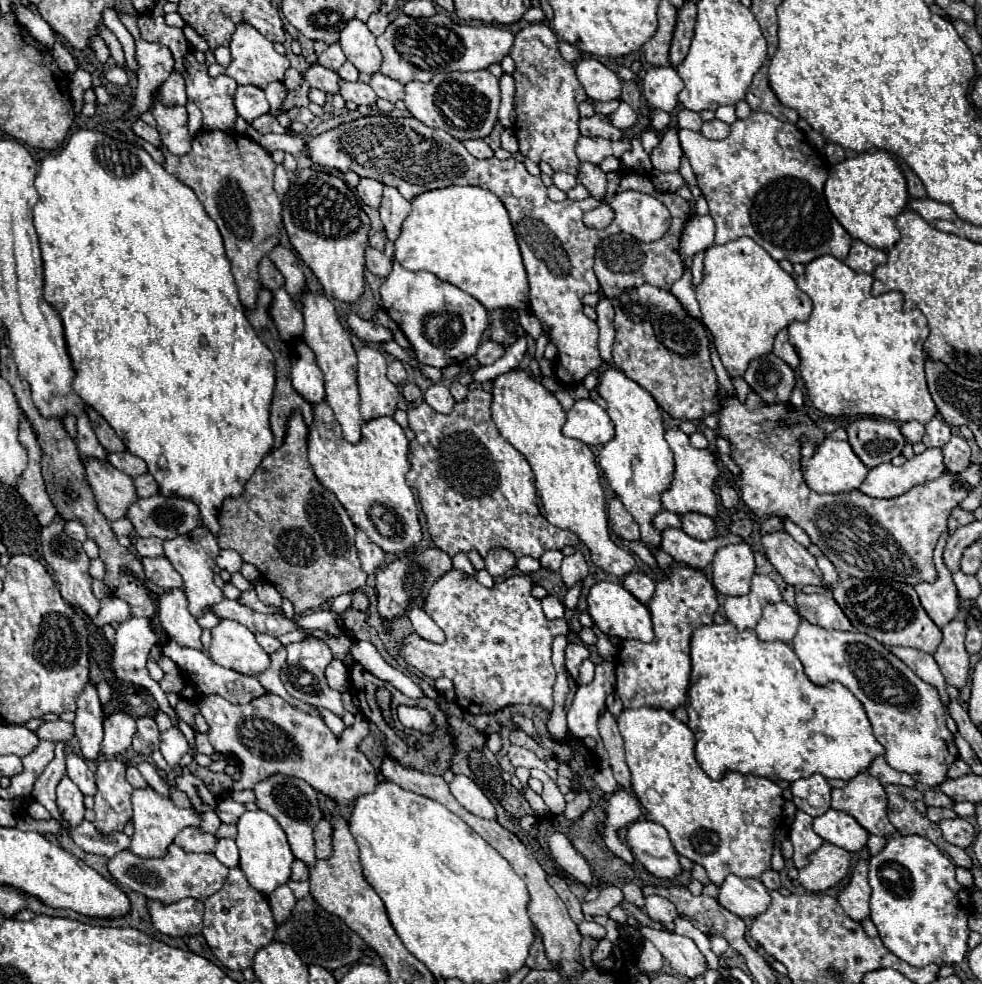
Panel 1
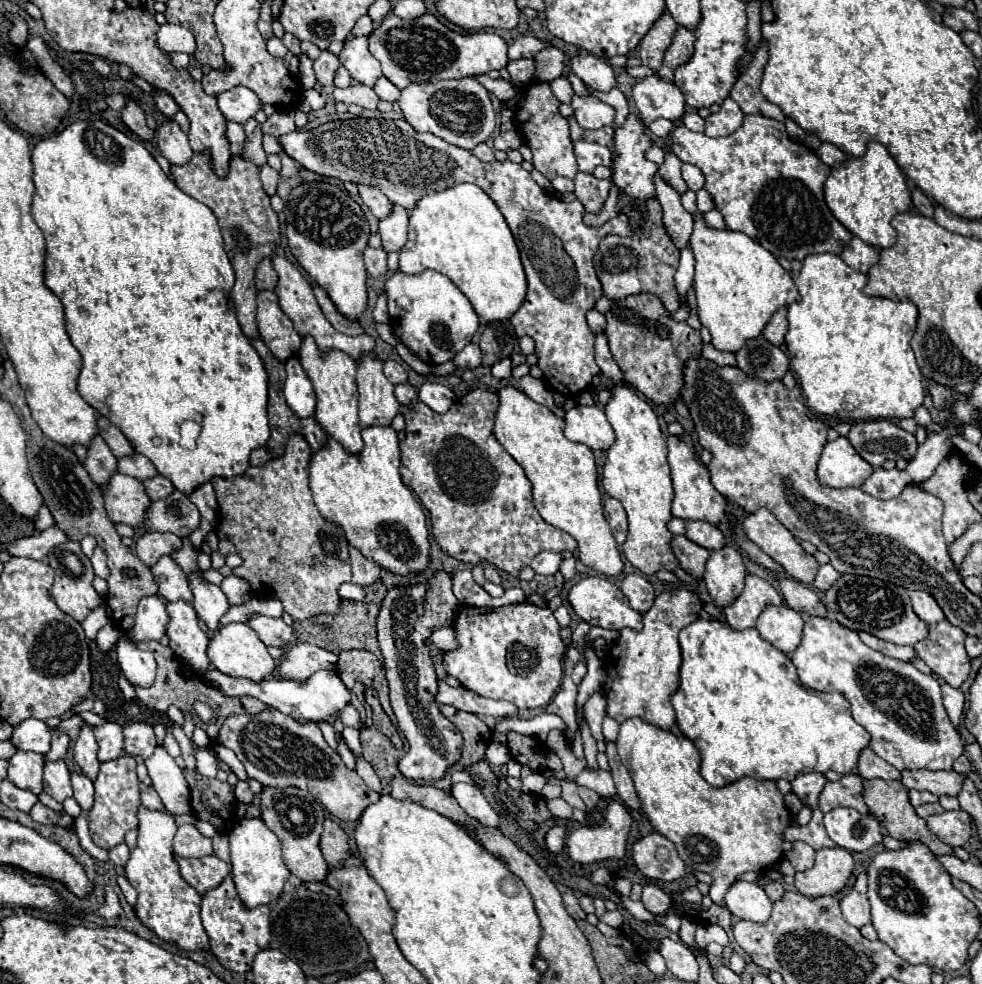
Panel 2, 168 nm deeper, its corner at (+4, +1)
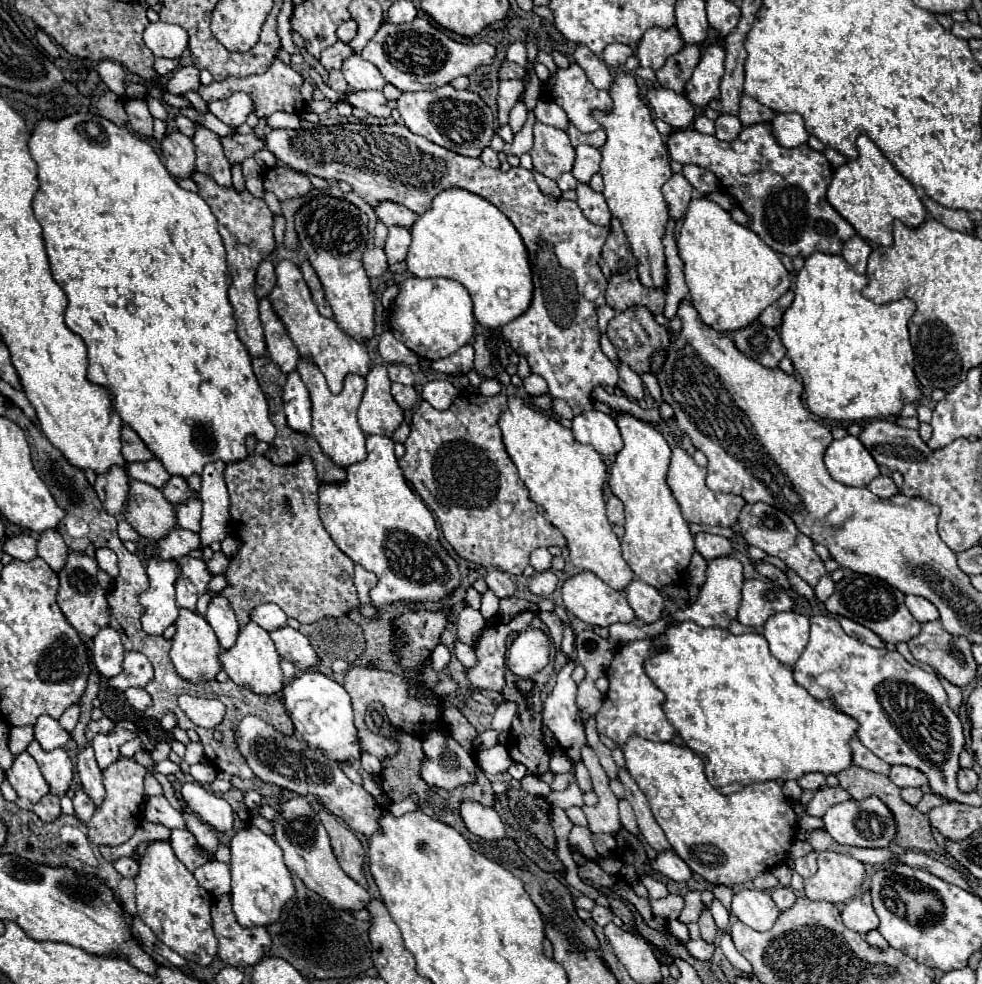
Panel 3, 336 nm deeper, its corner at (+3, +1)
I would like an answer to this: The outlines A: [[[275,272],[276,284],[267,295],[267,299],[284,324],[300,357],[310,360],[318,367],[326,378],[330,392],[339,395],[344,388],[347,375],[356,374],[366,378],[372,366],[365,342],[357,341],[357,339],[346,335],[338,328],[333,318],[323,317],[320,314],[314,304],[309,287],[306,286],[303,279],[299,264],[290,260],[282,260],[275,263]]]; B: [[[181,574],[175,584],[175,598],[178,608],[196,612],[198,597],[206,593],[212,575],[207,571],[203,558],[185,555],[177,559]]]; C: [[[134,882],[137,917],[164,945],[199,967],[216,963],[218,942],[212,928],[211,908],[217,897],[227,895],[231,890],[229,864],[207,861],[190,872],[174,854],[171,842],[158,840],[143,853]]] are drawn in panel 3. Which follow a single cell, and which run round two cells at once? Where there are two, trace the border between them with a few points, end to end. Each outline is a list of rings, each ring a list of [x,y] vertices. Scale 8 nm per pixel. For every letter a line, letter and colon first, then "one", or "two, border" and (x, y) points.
A: one
B: one
C: two, border (193, 872), (195, 880), (216, 898)

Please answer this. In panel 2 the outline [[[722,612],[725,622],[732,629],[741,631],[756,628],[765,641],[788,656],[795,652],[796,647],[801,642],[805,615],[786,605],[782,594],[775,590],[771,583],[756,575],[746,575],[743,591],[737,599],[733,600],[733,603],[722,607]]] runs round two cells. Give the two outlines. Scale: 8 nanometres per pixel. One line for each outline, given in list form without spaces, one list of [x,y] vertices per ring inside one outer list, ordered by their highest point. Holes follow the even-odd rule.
[[[747,574],[743,591],[733,603],[722,607],[722,612],[729,626],[741,631],[755,628],[759,615],[768,604],[778,606],[783,602],[782,594],[771,583],[756,575]]]
[[[768,604],[759,615],[755,628],[759,635],[773,647],[790,656],[802,639],[805,615],[781,605]]]

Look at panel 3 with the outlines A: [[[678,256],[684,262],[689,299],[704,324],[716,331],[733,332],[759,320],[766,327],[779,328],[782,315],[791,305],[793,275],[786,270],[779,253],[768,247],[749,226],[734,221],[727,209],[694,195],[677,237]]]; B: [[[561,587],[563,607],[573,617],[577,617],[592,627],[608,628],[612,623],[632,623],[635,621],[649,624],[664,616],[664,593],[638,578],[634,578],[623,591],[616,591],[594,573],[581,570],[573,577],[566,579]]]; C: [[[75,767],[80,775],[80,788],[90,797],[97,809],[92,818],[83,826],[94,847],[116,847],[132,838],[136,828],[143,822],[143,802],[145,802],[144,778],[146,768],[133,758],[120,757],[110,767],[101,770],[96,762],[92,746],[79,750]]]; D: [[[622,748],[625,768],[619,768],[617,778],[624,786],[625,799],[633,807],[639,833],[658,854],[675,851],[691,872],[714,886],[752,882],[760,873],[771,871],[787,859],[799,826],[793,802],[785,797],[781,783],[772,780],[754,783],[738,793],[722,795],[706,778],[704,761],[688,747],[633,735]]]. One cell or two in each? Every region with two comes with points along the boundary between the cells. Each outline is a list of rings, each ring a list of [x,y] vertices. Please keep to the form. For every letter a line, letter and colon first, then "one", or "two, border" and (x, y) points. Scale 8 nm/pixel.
A: two, border (788, 294), (781, 295), (772, 302), (758, 316), (759, 319)
B: two, border (623, 591), (629, 606), (636, 620)
C: two, border (103, 770), (102, 784), (104, 795), (99, 807)
D: two, border (624, 768), (645, 796), (653, 818), (661, 826), (672, 849)

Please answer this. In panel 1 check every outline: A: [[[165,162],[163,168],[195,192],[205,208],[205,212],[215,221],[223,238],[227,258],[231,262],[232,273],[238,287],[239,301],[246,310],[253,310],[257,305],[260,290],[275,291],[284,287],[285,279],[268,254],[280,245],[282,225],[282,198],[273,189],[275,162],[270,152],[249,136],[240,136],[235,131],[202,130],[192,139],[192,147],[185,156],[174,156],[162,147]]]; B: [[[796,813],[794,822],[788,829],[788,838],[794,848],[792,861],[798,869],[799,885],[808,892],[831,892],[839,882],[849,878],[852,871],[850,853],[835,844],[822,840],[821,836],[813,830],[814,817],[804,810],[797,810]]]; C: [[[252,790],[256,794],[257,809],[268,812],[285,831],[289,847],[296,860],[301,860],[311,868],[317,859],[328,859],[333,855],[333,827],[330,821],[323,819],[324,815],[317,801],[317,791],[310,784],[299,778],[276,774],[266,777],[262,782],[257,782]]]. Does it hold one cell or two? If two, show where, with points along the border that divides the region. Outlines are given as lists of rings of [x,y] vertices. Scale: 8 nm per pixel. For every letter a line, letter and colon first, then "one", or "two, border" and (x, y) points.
A: two, border (267, 255), (259, 261), (257, 266), (257, 273), (262, 288)
B: two, border (824, 841), (808, 858), (806, 864), (798, 869)
C: two, border (322, 819), (313, 829), (314, 850), (318, 858)

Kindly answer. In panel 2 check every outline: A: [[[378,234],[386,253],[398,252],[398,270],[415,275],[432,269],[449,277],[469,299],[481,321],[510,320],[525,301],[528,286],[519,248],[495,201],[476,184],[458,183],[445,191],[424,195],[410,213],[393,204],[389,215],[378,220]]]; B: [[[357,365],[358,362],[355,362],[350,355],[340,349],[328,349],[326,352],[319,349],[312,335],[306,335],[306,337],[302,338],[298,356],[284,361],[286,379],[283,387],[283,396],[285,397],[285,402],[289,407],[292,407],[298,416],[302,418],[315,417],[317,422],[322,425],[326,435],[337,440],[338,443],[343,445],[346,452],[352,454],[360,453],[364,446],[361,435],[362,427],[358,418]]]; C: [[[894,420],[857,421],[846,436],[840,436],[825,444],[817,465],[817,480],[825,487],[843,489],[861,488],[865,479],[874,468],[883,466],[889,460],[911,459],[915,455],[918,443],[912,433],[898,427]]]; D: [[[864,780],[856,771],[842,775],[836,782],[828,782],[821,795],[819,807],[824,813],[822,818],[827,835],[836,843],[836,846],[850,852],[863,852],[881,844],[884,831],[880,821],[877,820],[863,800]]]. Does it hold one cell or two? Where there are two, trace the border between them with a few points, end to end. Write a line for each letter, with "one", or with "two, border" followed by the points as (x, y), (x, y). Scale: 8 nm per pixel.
A: two, border (409, 213), (407, 215), (407, 237), (401, 248), (397, 251)
B: two, border (298, 356), (297, 358), (302, 369), (310, 380), (314, 391), (314, 416)
C: two, border (846, 435), (850, 445), (873, 468)
D: two, border (870, 812), (862, 813), (848, 806), (835, 806), (824, 813)

